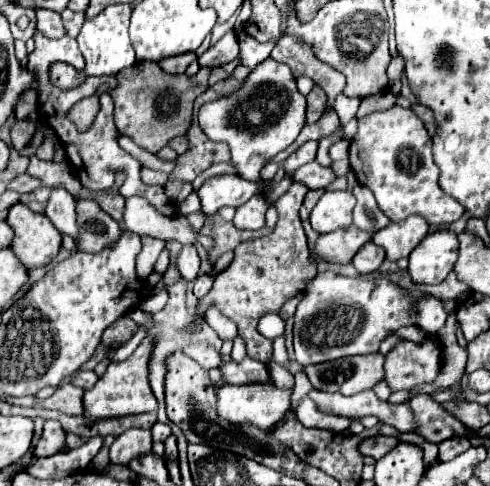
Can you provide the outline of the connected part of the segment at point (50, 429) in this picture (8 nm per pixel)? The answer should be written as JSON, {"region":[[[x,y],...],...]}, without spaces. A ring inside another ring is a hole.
{"region":[[[46,420],[42,438],[38,440],[38,446],[34,450],[34,456],[52,456],[66,448],[66,432],[56,420]]]}

